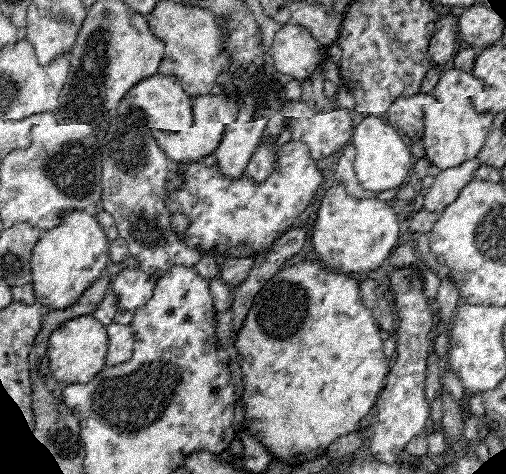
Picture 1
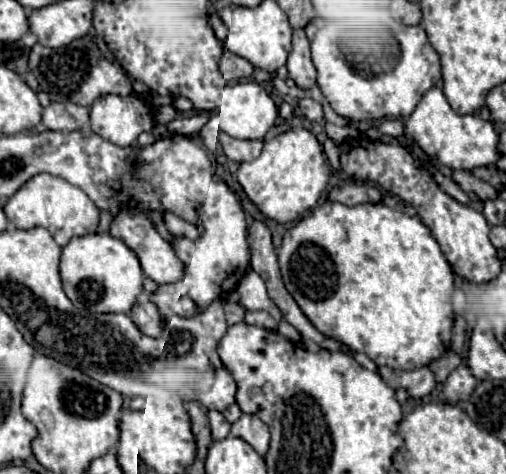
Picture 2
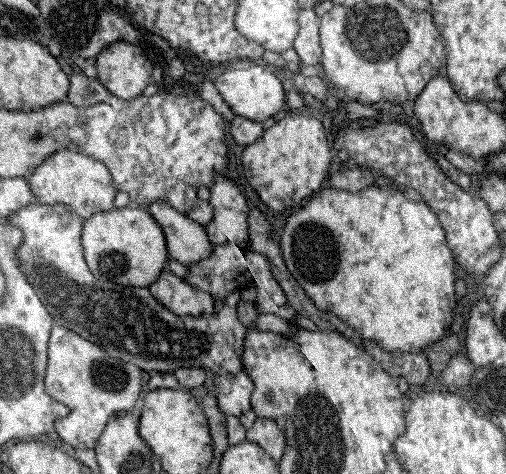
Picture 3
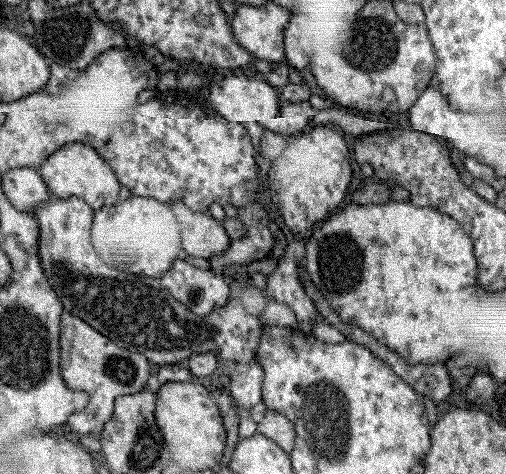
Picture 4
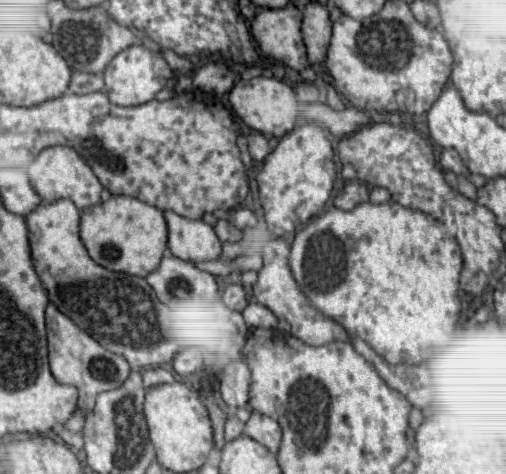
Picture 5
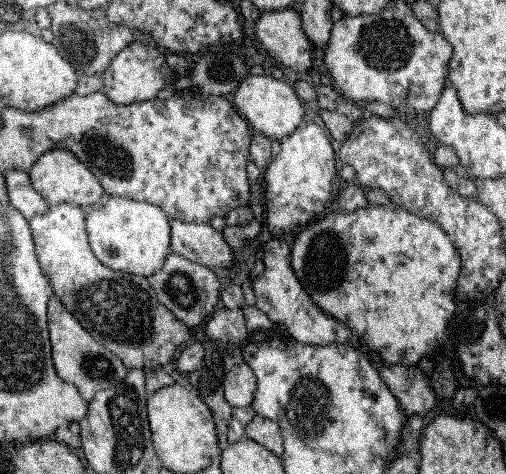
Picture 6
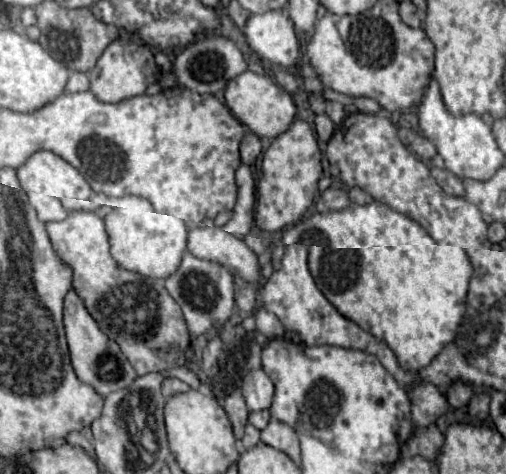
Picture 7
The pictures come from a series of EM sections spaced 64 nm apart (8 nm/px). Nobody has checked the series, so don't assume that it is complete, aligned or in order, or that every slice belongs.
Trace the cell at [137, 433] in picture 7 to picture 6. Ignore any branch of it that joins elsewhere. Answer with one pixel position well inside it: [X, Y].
[117, 438]

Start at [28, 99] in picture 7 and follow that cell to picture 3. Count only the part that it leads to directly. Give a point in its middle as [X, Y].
[20, 74]

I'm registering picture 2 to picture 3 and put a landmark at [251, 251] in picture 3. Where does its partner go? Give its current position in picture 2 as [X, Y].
[249, 270]

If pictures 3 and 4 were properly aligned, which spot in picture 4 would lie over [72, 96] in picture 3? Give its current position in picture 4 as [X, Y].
[49, 84]

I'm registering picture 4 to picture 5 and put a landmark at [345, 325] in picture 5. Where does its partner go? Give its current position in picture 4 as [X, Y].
[361, 326]

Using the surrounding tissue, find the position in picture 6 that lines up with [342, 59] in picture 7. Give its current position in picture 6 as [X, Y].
[356, 61]

